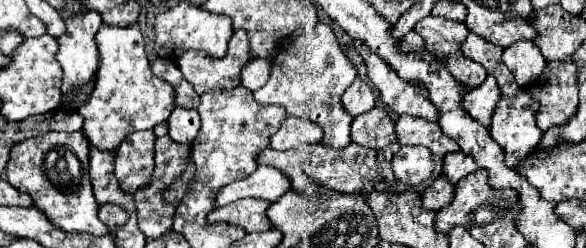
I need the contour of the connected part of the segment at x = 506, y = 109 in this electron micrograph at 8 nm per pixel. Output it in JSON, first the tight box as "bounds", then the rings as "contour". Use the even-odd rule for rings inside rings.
{"bounds":[491,89,543,169],"contour":[[[521,89],[519,95],[513,95],[511,99],[499,99],[491,121],[491,137],[505,151],[505,163],[509,169],[519,169],[519,163],[535,149],[535,143],[539,143],[541,135],[543,133],[539,127],[535,127],[535,99],[531,99],[527,89]]]}

